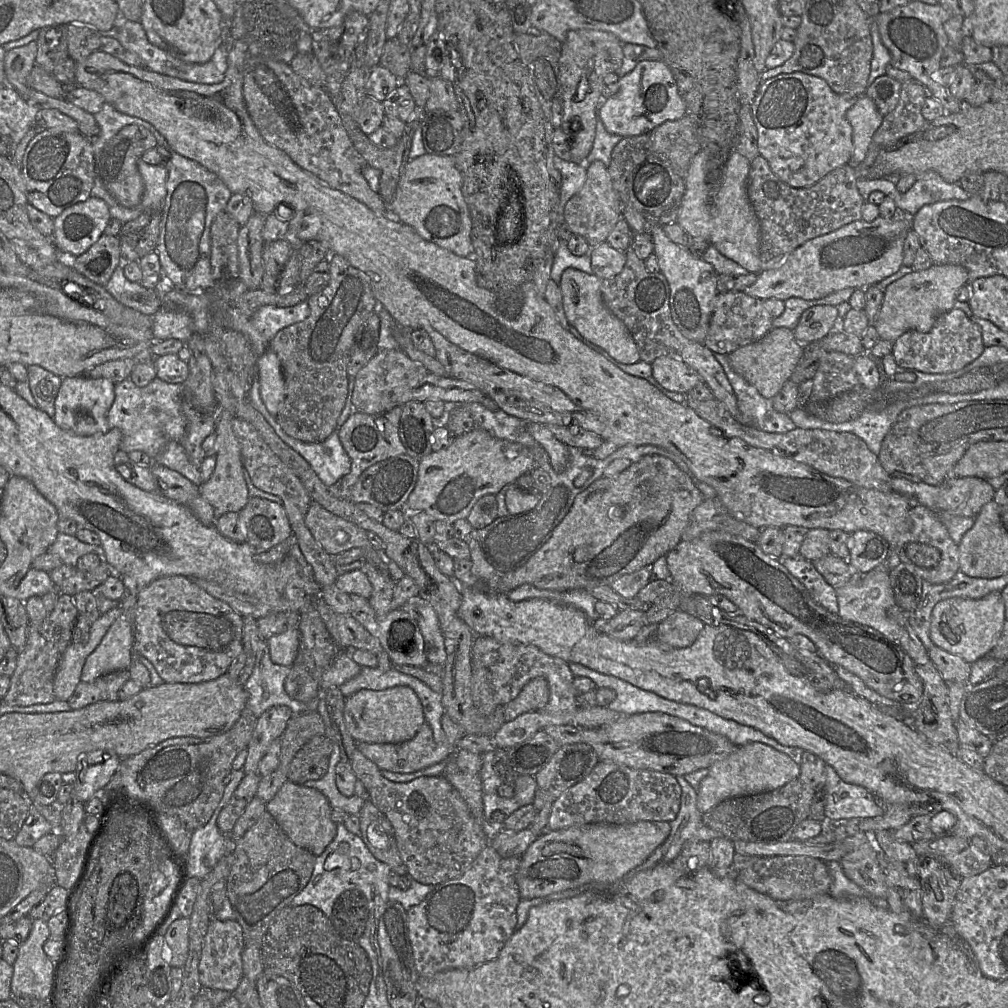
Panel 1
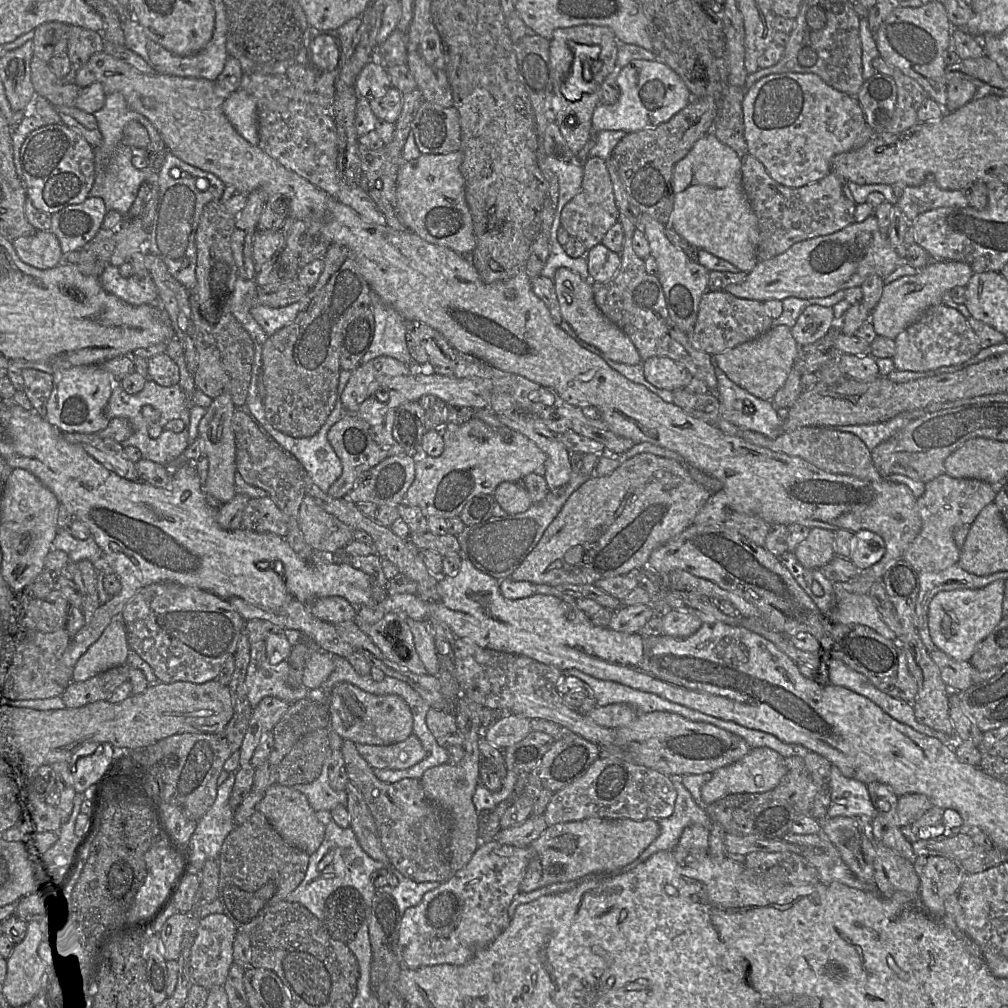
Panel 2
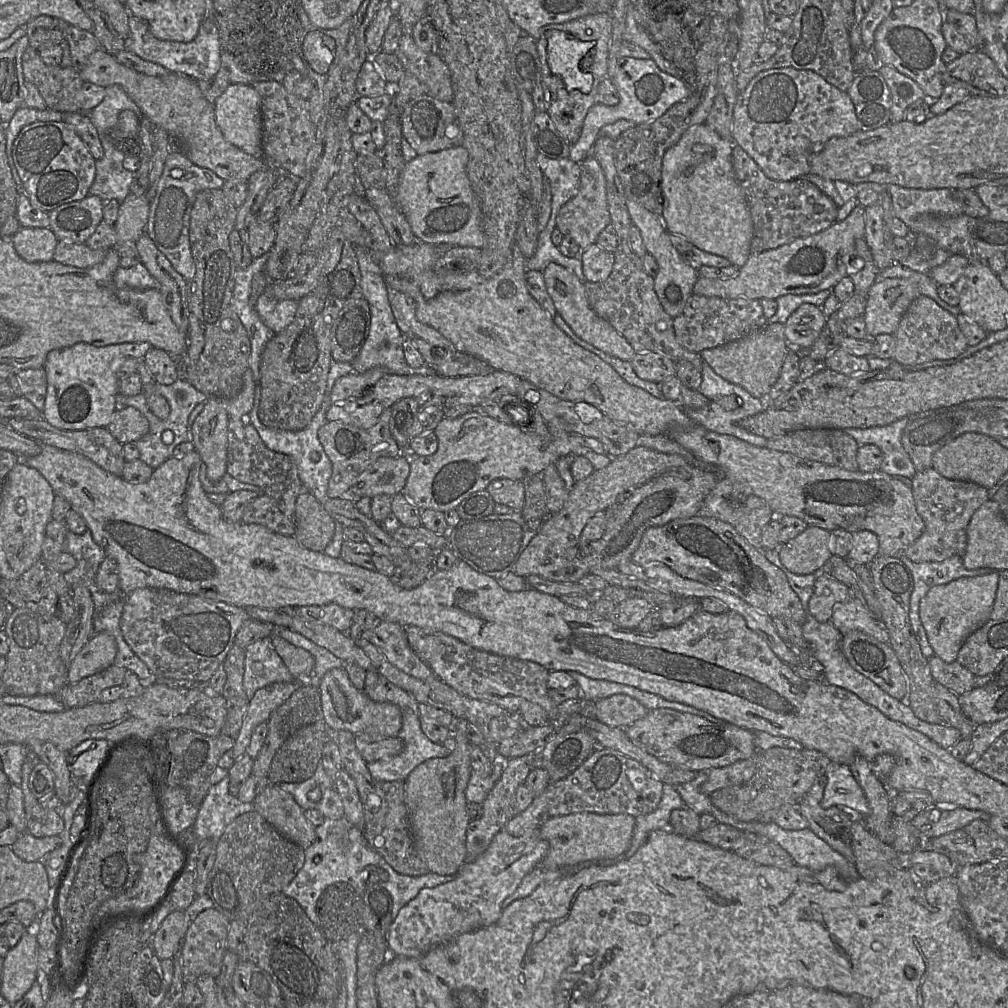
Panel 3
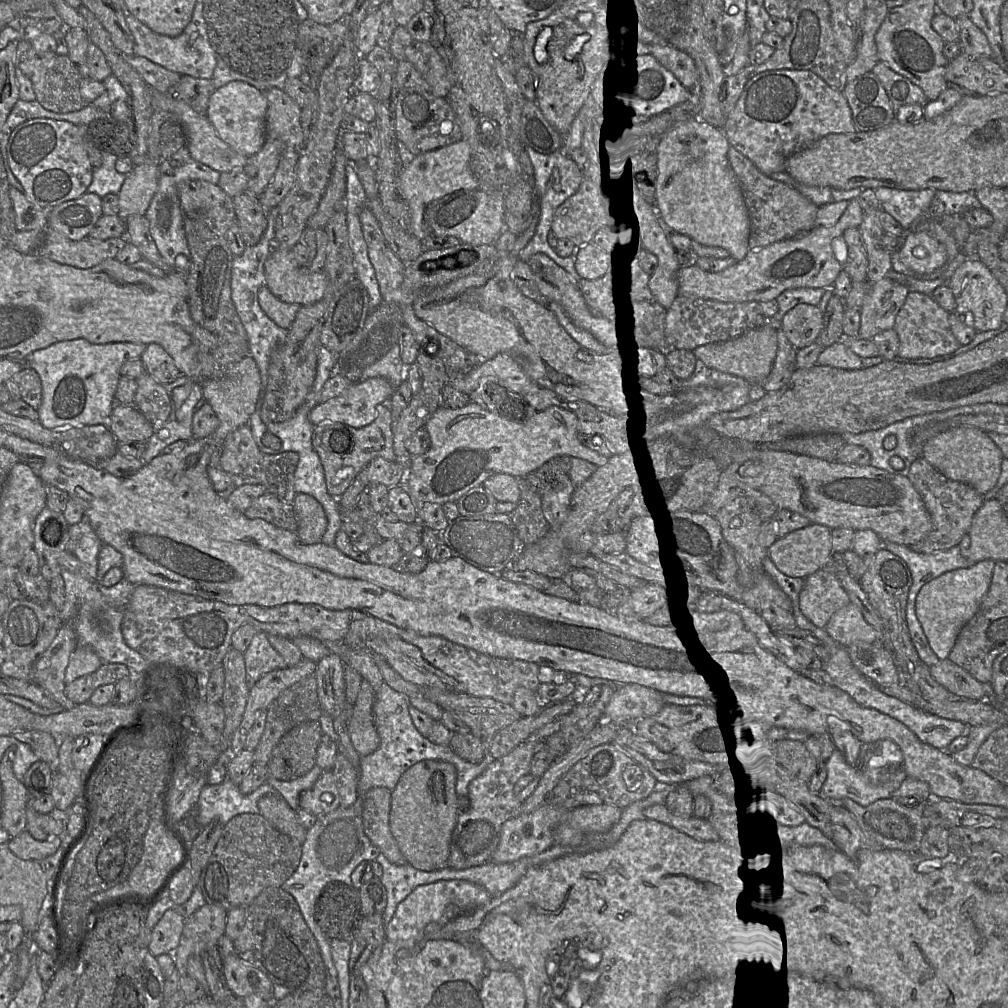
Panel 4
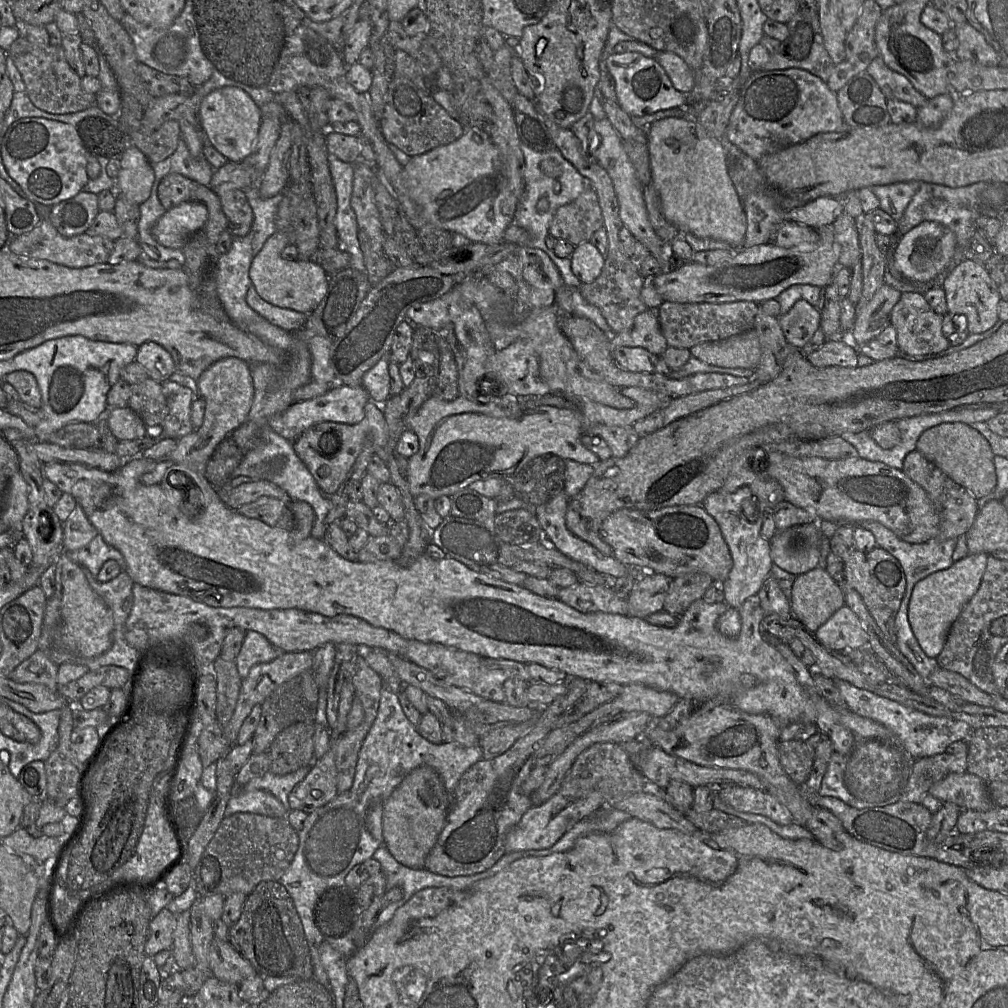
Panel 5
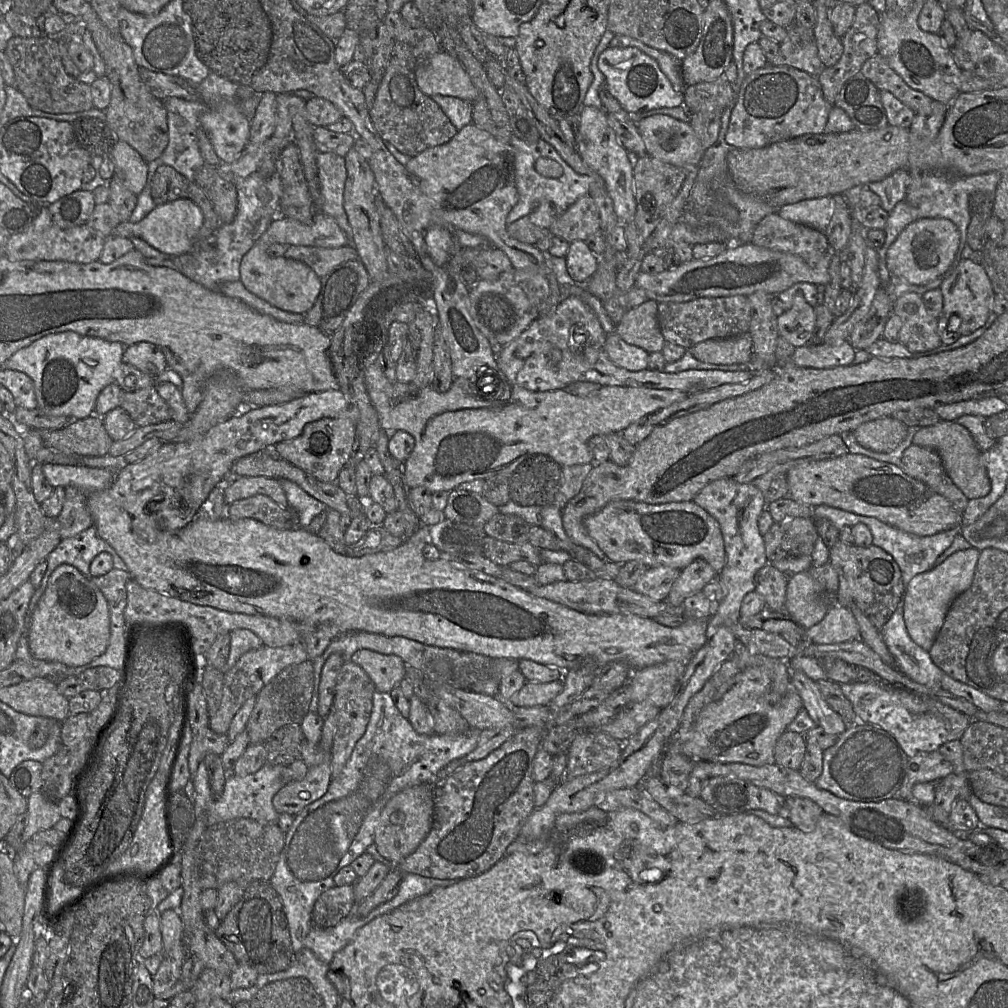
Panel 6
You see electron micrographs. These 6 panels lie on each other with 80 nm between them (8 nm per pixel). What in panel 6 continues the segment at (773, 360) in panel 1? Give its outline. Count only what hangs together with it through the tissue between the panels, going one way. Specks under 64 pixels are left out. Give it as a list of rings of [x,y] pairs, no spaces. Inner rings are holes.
[[[748,333],[725,339],[709,339],[687,349],[697,360],[711,364],[748,364],[753,343]]]

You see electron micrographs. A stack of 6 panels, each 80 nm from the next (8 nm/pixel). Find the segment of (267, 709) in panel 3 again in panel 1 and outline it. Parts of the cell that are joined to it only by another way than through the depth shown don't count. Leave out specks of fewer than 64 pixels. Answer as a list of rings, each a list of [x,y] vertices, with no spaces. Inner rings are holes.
[[[274,706],[257,718],[252,737],[245,748],[247,757],[242,769],[246,774],[258,773],[260,760],[271,743],[279,740],[291,716],[292,712],[287,706]]]

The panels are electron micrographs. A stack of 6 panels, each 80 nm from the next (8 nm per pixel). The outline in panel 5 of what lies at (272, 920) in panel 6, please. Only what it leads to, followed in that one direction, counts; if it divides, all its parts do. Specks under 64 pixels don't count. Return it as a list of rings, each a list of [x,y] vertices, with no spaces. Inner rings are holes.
[[[276,881],[260,882],[251,893],[246,895],[238,921],[229,927],[227,941],[246,960],[260,976],[293,977],[308,980],[314,976],[310,945],[291,895]]]

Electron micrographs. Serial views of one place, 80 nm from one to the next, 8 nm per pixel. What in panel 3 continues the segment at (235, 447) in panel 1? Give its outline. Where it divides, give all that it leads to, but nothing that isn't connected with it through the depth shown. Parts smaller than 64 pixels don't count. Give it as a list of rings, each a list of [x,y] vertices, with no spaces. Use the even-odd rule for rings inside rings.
[[[209,397],[191,428],[195,450],[207,466],[208,478],[214,482],[227,473],[229,422],[223,401],[219,397]]]

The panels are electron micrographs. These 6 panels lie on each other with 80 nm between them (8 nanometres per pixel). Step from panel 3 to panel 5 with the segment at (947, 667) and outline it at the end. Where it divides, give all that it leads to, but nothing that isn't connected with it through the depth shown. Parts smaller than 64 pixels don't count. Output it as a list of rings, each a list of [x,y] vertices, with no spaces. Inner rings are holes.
[[[939,667],[932,672],[927,680],[930,684],[944,689],[960,697],[966,703],[982,707],[992,707],[991,695],[980,690],[962,675]]]

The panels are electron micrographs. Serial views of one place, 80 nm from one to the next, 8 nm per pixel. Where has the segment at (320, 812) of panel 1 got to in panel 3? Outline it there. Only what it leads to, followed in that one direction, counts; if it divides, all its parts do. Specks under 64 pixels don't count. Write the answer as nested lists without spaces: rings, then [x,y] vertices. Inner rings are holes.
[[[269,784],[254,800],[254,810],[289,841],[308,848],[315,841],[316,827],[305,817],[305,810],[294,800],[293,796],[276,784]]]

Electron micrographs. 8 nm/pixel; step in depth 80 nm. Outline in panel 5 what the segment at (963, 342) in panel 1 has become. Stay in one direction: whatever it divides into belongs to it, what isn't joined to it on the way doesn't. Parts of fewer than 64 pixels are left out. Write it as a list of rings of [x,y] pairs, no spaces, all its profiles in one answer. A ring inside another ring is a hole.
[[[903,292],[893,307],[890,322],[897,333],[900,355],[928,355],[946,350],[951,344],[942,332],[943,316],[937,314],[921,292]]]

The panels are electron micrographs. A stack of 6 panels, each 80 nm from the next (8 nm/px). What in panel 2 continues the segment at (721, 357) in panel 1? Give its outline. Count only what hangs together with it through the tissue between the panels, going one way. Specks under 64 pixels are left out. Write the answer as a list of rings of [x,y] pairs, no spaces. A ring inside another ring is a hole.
[[[715,363],[714,370],[717,387],[710,392],[719,400],[720,415],[723,419],[742,429],[761,433],[771,439],[775,439],[783,433],[782,411],[777,410],[771,401],[759,399],[735,384]]]

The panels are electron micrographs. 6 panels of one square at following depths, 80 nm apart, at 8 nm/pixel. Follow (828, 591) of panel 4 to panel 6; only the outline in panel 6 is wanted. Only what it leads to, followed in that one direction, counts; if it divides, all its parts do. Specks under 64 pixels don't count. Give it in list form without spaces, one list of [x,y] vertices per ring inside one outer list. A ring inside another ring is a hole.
[[[809,571],[793,574],[787,581],[785,610],[804,629],[819,623],[834,604],[835,595],[828,594]]]

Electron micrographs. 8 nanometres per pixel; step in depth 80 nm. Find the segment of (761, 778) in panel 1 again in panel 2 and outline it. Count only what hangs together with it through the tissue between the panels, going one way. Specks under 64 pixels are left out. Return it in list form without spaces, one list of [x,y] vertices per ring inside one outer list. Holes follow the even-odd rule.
[[[767,747],[754,748],[737,762],[715,770],[711,779],[701,787],[701,798],[710,805],[729,794],[767,792],[779,784],[785,773],[783,756]]]

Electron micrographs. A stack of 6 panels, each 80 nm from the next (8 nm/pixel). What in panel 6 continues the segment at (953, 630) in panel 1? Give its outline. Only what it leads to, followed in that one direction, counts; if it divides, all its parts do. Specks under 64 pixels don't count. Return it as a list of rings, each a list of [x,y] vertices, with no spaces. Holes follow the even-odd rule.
[[[975,548],[957,551],[933,569],[914,576],[906,586],[903,598],[906,630],[925,651],[928,652],[933,646],[953,601],[970,588],[979,554],[980,551]]]

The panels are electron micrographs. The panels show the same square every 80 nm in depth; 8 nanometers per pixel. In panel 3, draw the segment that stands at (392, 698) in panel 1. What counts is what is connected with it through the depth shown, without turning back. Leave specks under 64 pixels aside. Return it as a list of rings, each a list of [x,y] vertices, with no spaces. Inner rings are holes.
[[[333,668],[321,678],[318,690],[325,724],[333,731],[346,730],[364,739],[381,740],[398,737],[402,727],[400,708],[392,703],[375,702],[349,680],[343,668]]]

